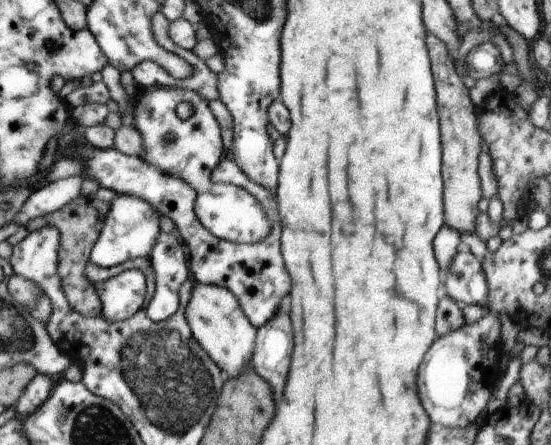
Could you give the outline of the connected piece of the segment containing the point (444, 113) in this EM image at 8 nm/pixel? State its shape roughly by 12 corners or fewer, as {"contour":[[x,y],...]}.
{"contour":[[427,34],[441,124],[443,222],[475,234],[481,134],[469,88]]}

